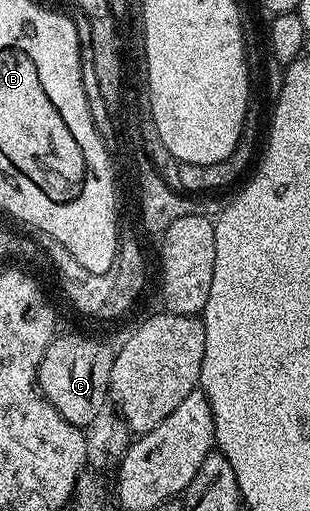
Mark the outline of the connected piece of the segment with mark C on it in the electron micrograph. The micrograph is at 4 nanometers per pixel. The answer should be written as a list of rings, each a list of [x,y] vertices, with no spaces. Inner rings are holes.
[[[63,335],[51,340],[39,366],[39,389],[43,396],[74,427],[90,428],[109,403],[111,370],[115,360],[112,348],[87,335]]]

